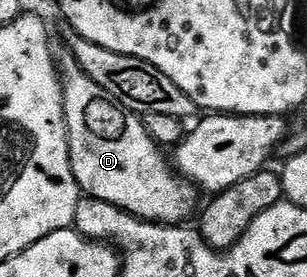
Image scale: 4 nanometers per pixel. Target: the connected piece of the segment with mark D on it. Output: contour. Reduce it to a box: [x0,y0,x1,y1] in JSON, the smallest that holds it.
[57,53,196,225]

